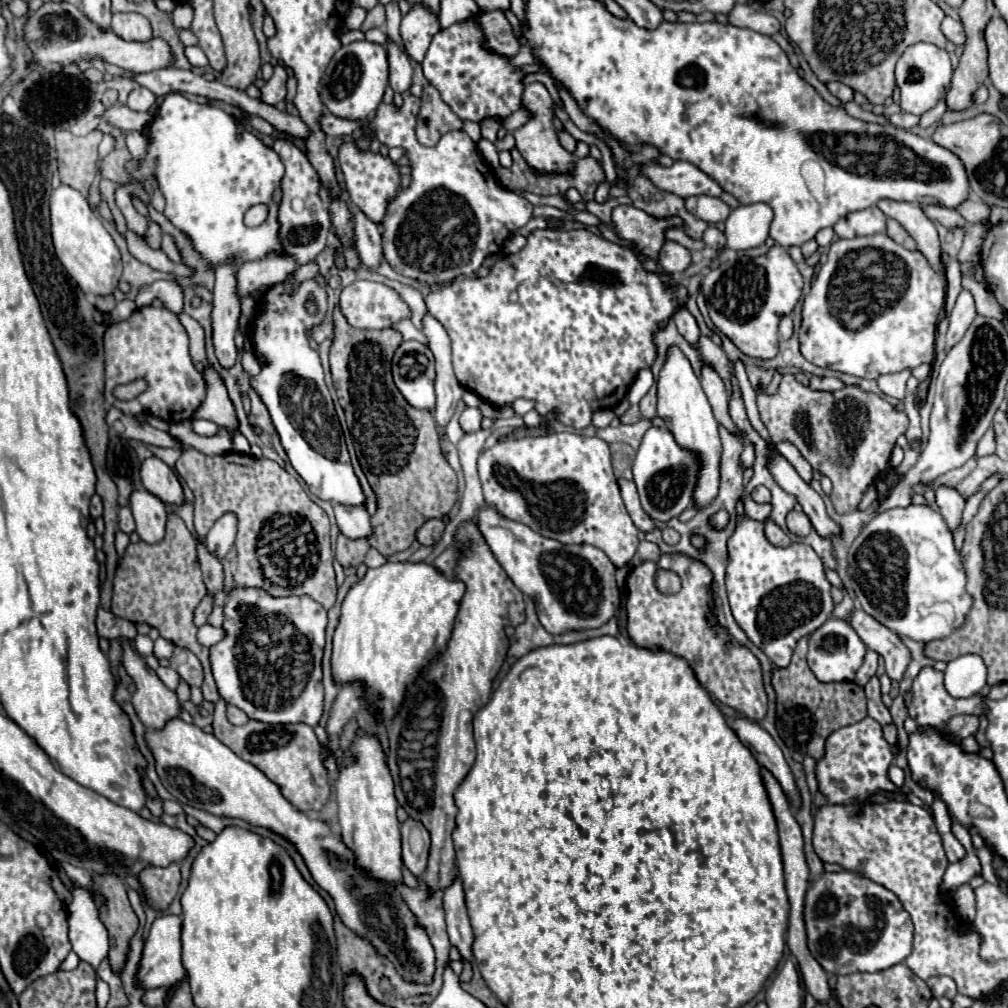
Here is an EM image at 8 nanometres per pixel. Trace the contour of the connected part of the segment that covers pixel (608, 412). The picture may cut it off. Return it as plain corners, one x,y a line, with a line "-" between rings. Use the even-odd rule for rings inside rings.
598,409
593,415
592,425
596,428
607,427
615,417
613,409

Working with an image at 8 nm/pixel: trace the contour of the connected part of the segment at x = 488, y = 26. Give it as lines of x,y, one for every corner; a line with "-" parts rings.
502,11
492,13
478,13
472,17
472,21
482,29
484,33
484,47
488,51
494,51
500,57
512,57
518,53
520,43
514,37
512,25
504,17

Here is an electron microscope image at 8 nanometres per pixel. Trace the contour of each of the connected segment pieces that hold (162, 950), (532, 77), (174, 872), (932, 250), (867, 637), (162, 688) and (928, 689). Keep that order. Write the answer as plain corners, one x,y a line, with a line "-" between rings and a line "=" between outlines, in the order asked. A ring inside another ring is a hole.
160,915
152,923
152,933
146,937
144,955
140,961
140,975
138,981
144,989
154,987
176,987
186,977
186,971
182,967
180,955
182,955
182,917
180,915
=
534,72
527,74
523,79
525,85
528,85
535,81
539,81
545,85
555,103
563,104
562,100
559,97
558,91
554,86
553,80
549,75
541,72
=
170,865
164,869
146,867
140,873
140,881
146,889
146,897
148,897
146,905
150,905
158,911
164,911
170,905
170,901
176,897
182,875
180,875
178,865
=
884,199
884,201
878,203
878,207
888,217
896,219
912,235
912,239
918,245
918,251
926,257
930,267
934,267
934,269
944,267
942,265
942,249
940,249
940,239
938,239
936,225
920,211
918,205
906,203
906,201
=
860,607
850,613
848,623
858,633
858,637
864,641
868,649
884,657
888,677
894,681
900,681
910,661
910,651
904,647
900,637
888,627
884,627
882,623
878,623
874,617
870,617
=
126,639
120,643
124,649
122,663
136,683
132,705
146,729
162,729
170,719
180,717
182,703
178,701
176,691
160,683
158,675
130,649
130,643
=
926,667
920,671
920,675
914,679
912,683
912,703
910,703
910,717
918,723
918,725
928,725
932,723
932,727
942,727
946,721
950,721
954,715
974,714
980,715
982,707
984,707
984,699
980,695
974,695
968,699
952,699
946,691
944,691
944,683
942,683
944,675
932,667

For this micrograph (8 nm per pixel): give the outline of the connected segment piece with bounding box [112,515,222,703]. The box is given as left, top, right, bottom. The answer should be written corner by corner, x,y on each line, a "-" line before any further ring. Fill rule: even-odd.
168,515
166,537
158,545
148,545
144,541
130,543
126,555
118,561
118,571
114,577
114,599
112,613
124,617
132,623
148,623
158,629
160,637
172,641
178,647
190,649
204,665
204,685
202,693
206,701
220,701
220,693
210,667
210,649
200,645
196,639
198,627
194,625
194,609
206,595
206,585
202,581
202,571
198,565
196,537
186,529
180,517

